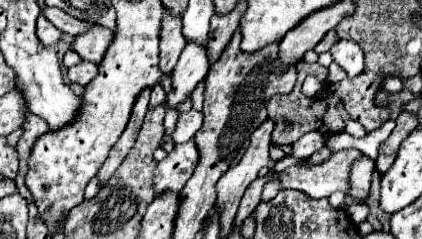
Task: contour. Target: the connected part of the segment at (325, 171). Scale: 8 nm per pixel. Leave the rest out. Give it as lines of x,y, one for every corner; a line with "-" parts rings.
355,148
339,150
321,166
291,166
285,172
277,172
277,176
281,176
281,188
301,190
311,198
327,198
337,190
347,192
351,188
351,166
359,156
361,152

